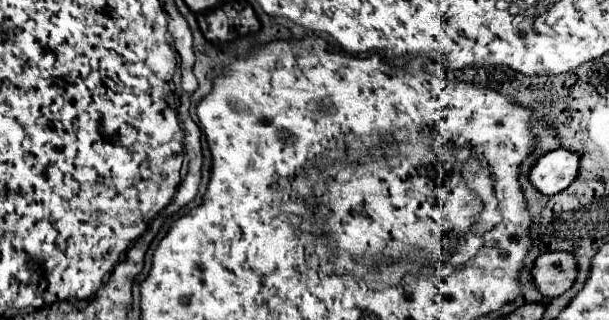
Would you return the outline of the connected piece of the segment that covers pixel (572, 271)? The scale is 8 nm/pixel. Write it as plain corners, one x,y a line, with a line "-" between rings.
545,253
533,267
537,289
545,297
563,295
577,279
577,259
573,253

